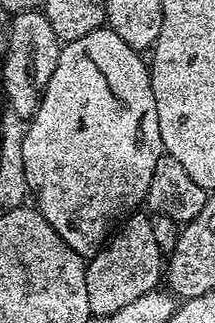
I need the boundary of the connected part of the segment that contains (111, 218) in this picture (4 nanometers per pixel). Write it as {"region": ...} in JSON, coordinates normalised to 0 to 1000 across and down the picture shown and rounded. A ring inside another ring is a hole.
{"region":[[[507,80],[428,93],[428,105],[391,105],[391,118],[302,127],[279,192],[260,192],[260,217],[242,217],[242,241],[223,241],[186,328],[112,396],[112,539],[153,616],[158,607],[177,616],[167,641],[223,700],[386,799],[442,793],[553,684],[674,622],[726,502],[763,477],[698,214],[660,183],[647,161]]]}

